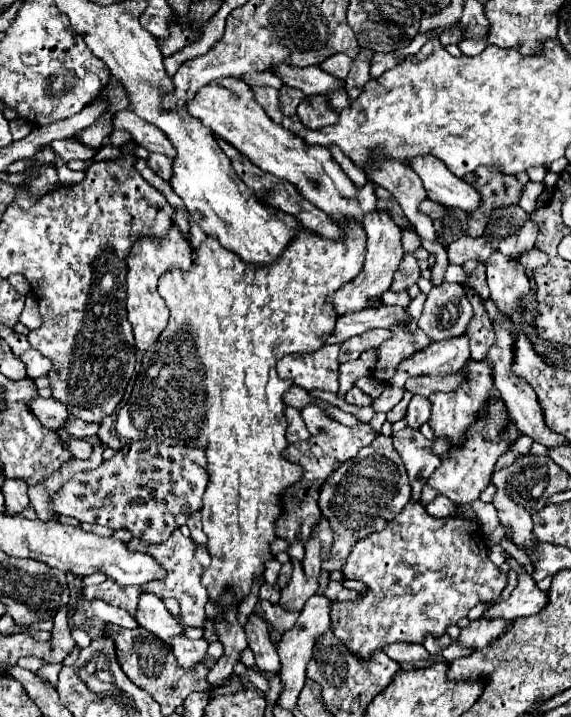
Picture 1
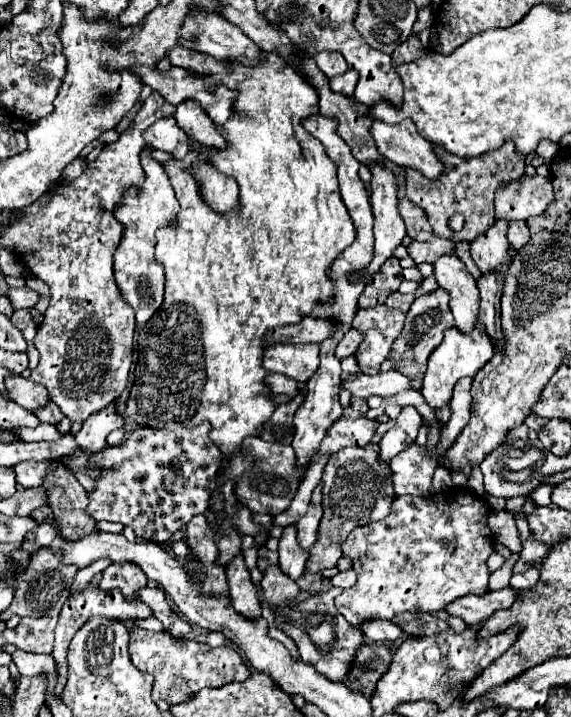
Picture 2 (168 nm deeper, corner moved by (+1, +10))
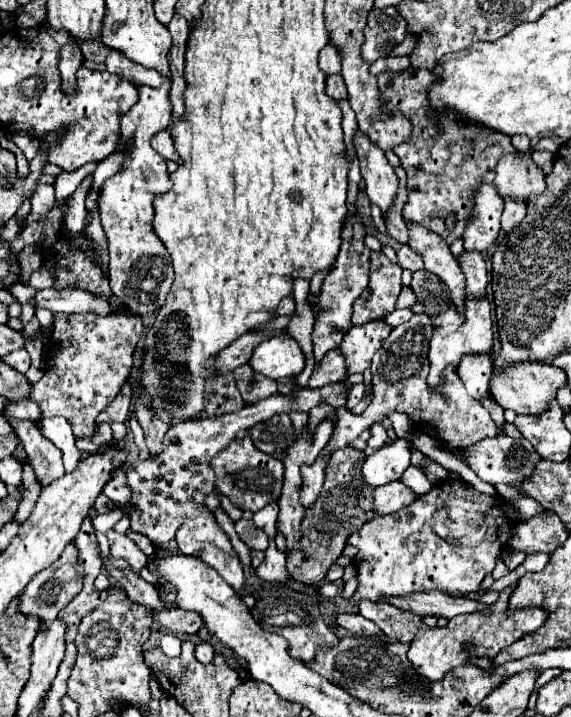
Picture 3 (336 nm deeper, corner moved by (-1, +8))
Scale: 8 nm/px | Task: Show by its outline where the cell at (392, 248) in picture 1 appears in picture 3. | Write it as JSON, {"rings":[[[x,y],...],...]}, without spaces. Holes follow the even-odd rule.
{"rings":[[[356,130],[352,142],[356,148],[356,156],[360,160],[362,178],[366,182],[366,194],[370,202],[378,204],[382,212],[386,212],[392,206],[398,188],[394,168],[388,164],[384,152],[374,142],[370,142],[370,138],[364,132]]]}

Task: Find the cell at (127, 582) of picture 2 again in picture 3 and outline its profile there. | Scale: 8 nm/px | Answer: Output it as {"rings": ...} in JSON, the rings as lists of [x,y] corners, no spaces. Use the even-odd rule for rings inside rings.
{"rings":[[[110,530],[106,534],[106,538],[110,542],[110,552],[116,554],[118,558],[124,558],[126,562],[130,562],[132,570],[138,570],[140,572],[140,568],[146,566],[146,554],[128,536]]]}

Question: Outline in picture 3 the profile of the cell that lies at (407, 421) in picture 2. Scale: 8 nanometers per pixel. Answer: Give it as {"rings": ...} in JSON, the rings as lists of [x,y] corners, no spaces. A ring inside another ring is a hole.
{"rings":[[[396,440],[386,450],[370,454],[362,466],[362,478],[372,488],[394,482],[410,466],[410,448],[406,440]]]}

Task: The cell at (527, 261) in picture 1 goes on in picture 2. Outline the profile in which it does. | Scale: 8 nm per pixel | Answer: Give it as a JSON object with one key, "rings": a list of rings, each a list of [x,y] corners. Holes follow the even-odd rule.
{"rings":[[[524,222],[508,224],[508,240],[510,240],[510,246],[514,250],[524,248],[530,242],[530,230],[528,230],[528,226]]]}

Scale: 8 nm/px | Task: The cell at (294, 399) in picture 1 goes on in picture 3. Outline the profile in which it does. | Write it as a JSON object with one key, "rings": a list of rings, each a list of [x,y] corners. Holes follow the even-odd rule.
{"rings":[[[248,364],[236,368],[234,378],[236,378],[236,386],[238,386],[246,404],[256,404],[256,402],[260,402],[260,400],[278,392],[274,380],[264,378],[262,374],[254,372]]]}

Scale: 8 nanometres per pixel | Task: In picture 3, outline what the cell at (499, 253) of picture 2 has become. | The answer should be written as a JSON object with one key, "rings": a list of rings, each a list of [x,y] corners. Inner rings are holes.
{"rings":[[[482,184],[474,196],[474,208],[464,230],[464,248],[486,252],[498,238],[504,202],[492,184]]]}

